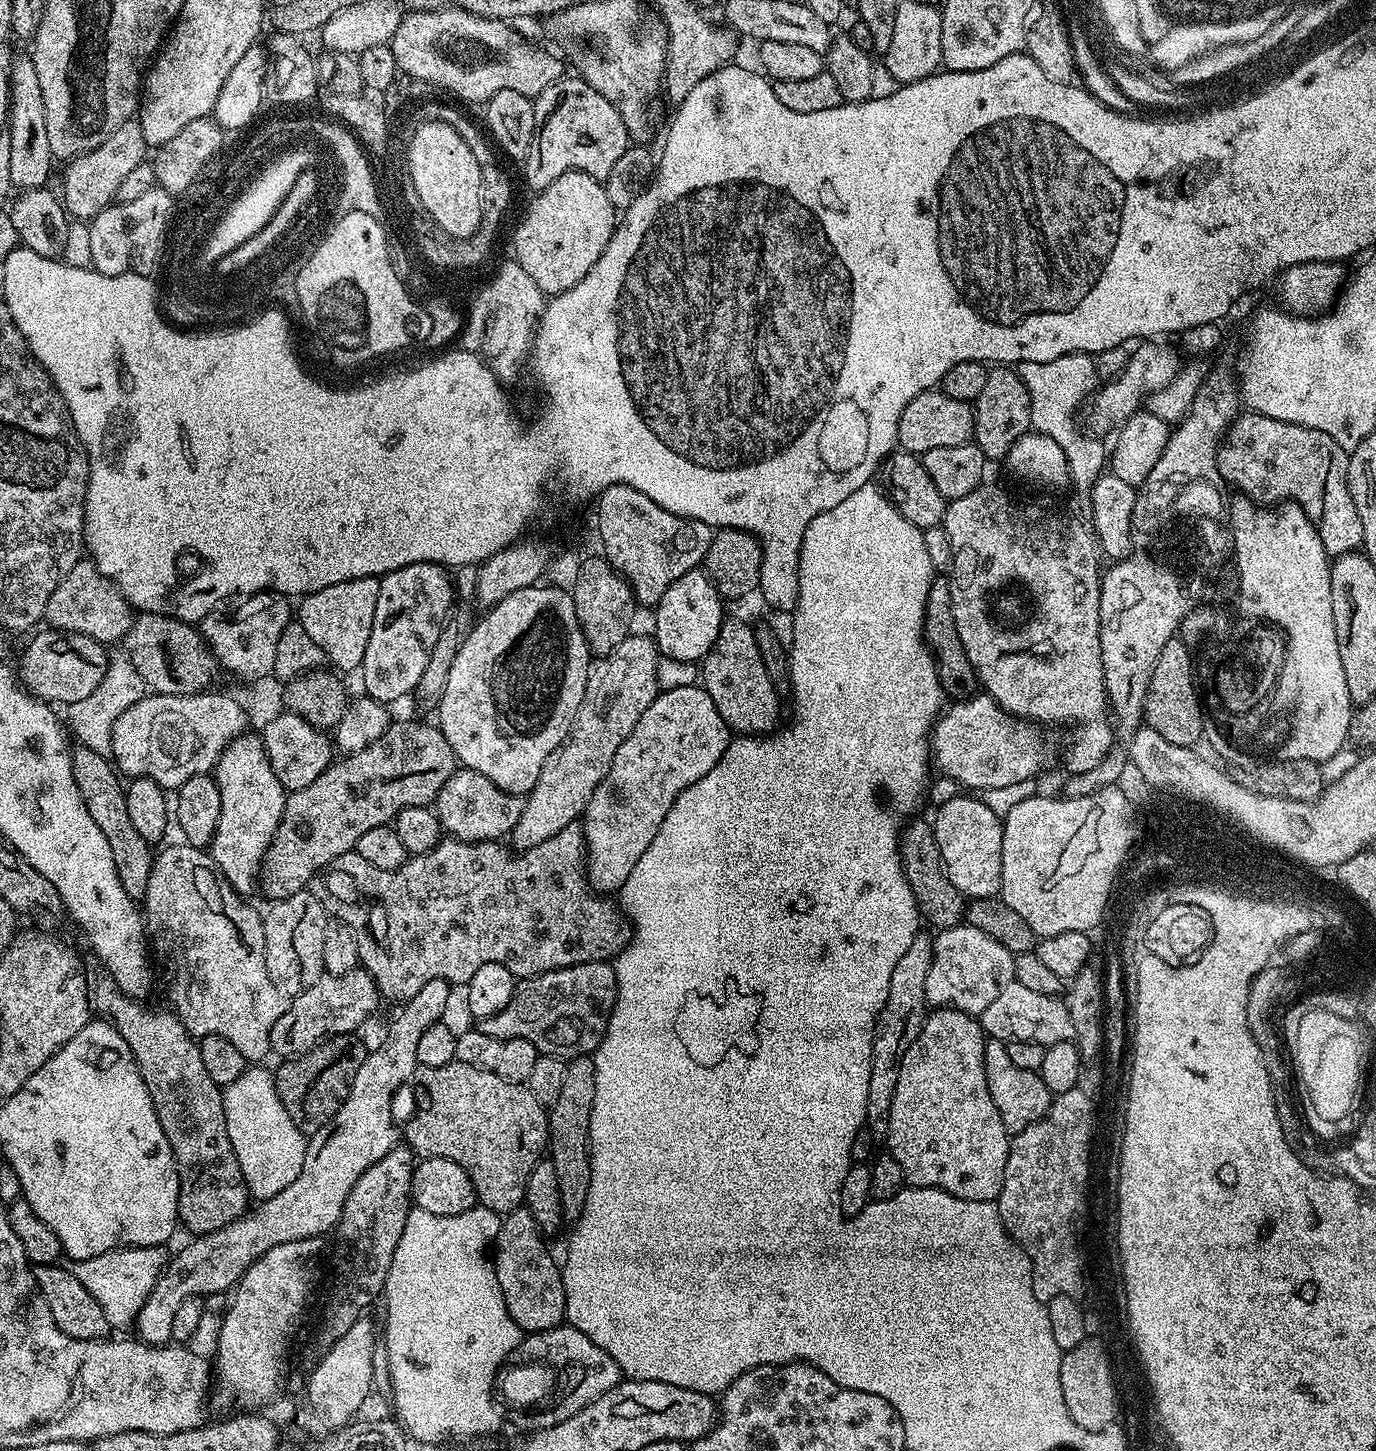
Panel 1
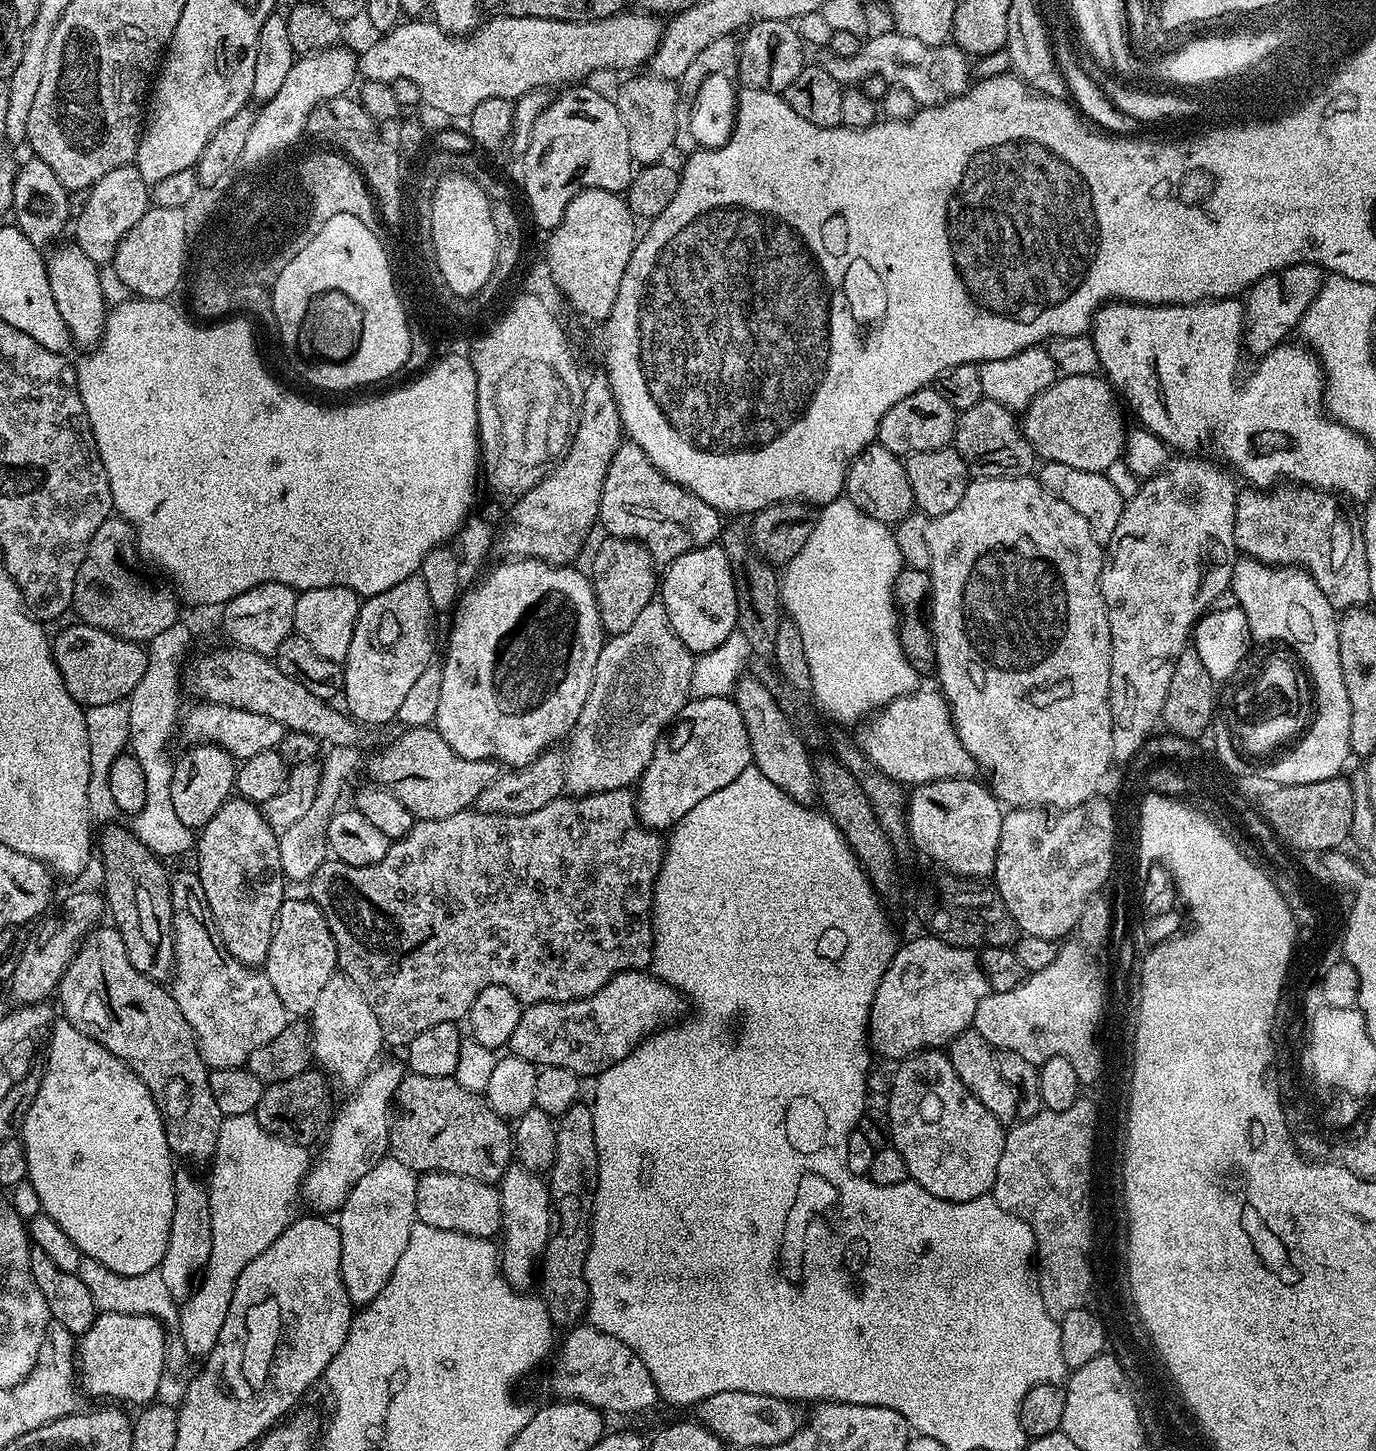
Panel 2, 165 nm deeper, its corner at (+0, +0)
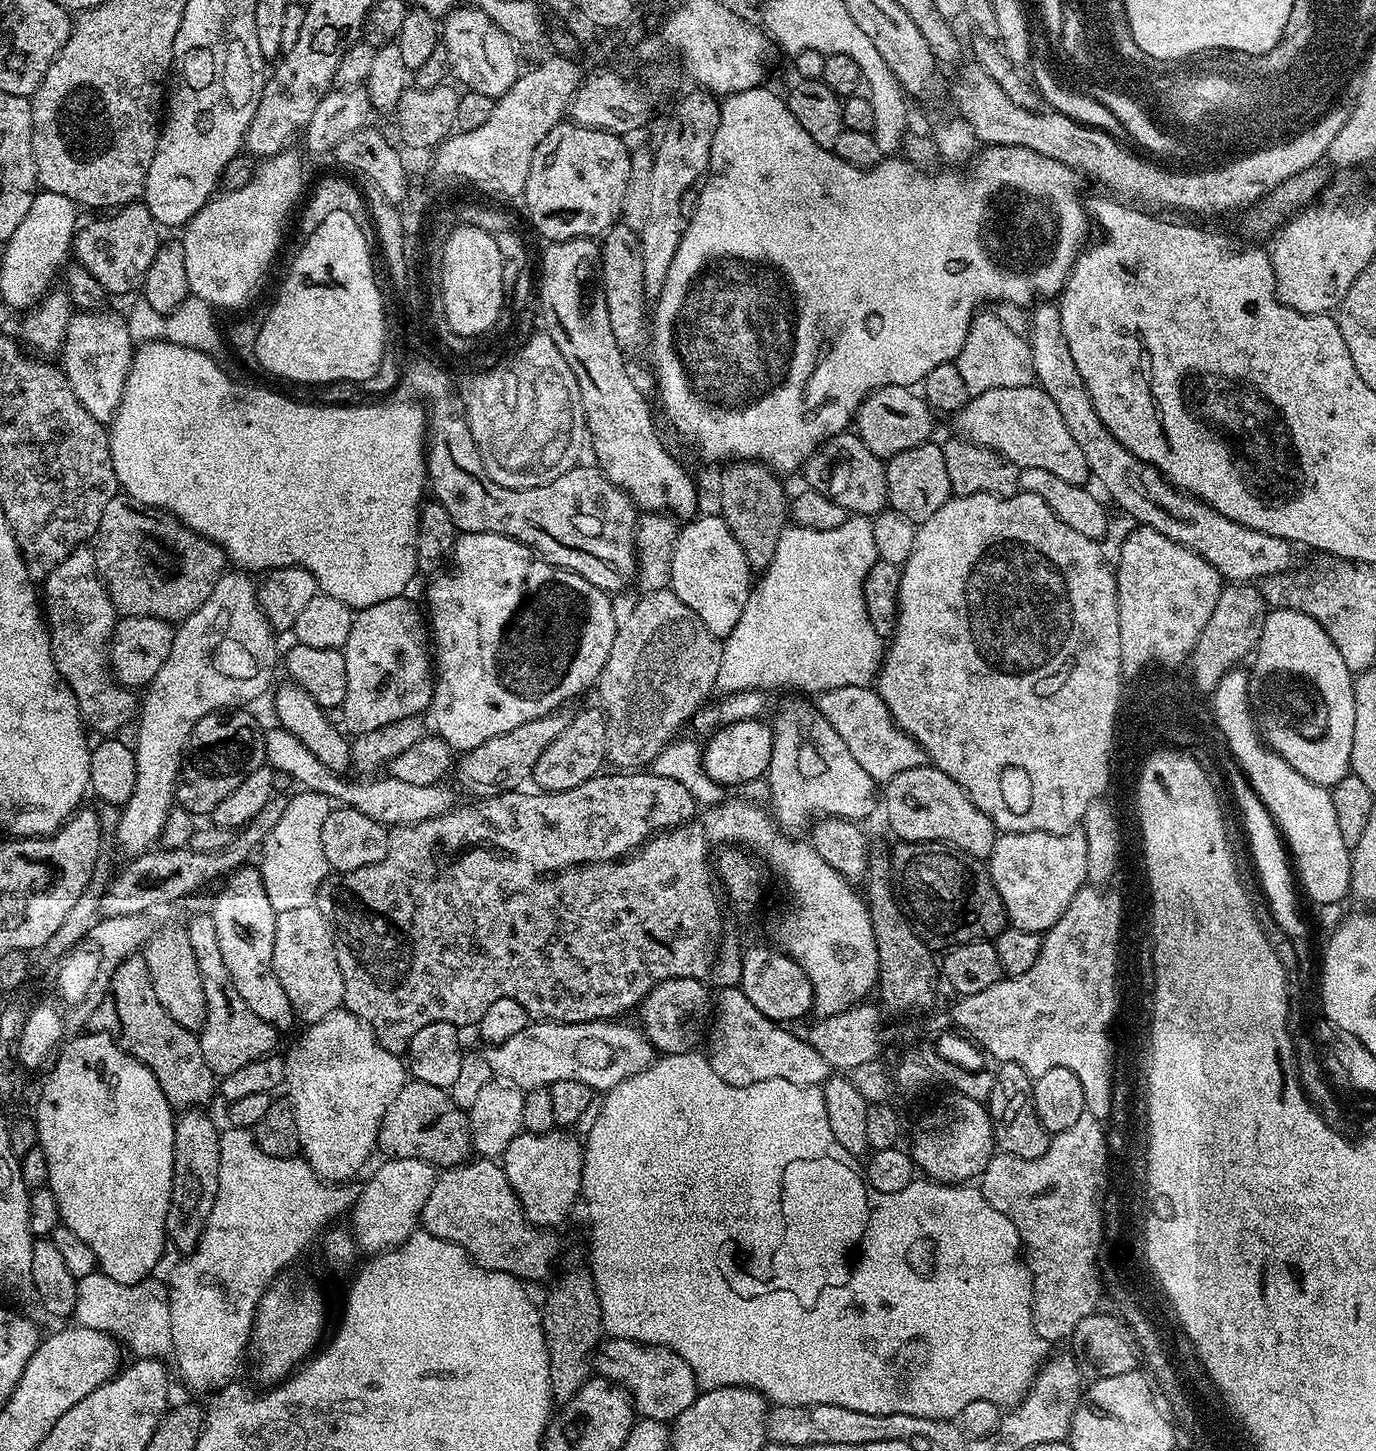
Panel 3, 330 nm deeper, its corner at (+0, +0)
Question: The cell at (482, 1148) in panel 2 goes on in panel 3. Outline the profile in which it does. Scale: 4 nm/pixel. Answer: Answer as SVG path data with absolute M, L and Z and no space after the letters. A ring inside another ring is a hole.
M409 1079L402 1086L402 1090L398 1090L398 1098L394 1098L394 1102L390 1102L390 1106L380 1123L378 1144L382 1152L384 1148L383 1155L385 1157L424 1160L440 1170L465 1163L473 1155L472 1135L468 1129L467 1111L459 1108L445 1089L438 1086L426 1086L426 1082L413 1079Z

